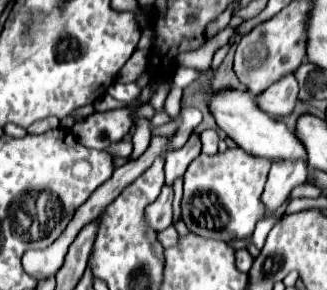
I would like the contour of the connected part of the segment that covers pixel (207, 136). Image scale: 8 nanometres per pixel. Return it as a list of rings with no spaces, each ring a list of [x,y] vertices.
[[[207,129],[201,133],[201,143],[203,143],[203,153],[215,155],[217,153],[217,143],[219,143],[219,135],[215,129]]]

